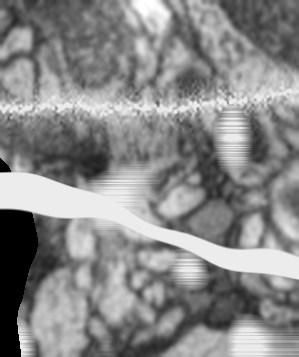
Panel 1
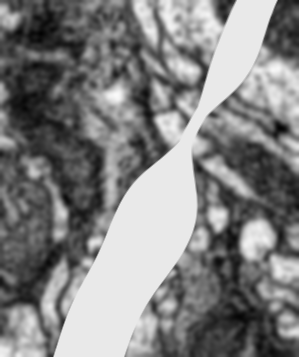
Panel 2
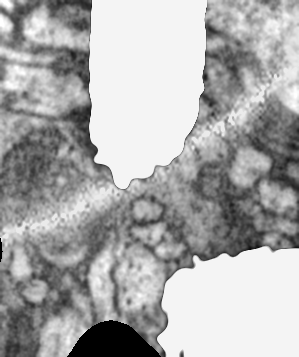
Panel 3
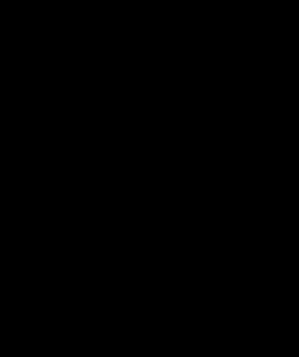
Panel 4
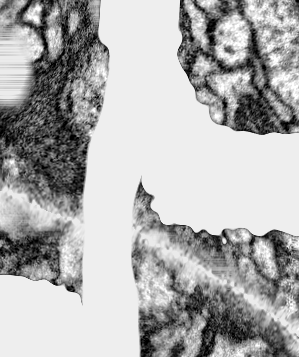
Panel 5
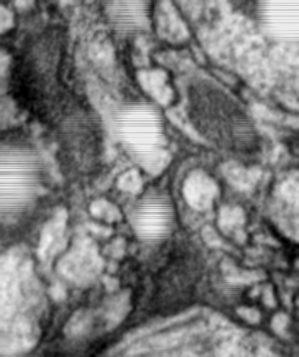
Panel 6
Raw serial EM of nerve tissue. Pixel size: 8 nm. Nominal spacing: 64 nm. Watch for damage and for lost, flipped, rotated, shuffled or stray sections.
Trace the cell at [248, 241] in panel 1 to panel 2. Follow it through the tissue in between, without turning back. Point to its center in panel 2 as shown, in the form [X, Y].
[257, 238]

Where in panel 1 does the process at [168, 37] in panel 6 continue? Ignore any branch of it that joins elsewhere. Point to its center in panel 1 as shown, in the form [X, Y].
[158, 17]

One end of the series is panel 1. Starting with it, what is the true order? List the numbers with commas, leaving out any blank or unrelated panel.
1, 5, 6, 2, 3

